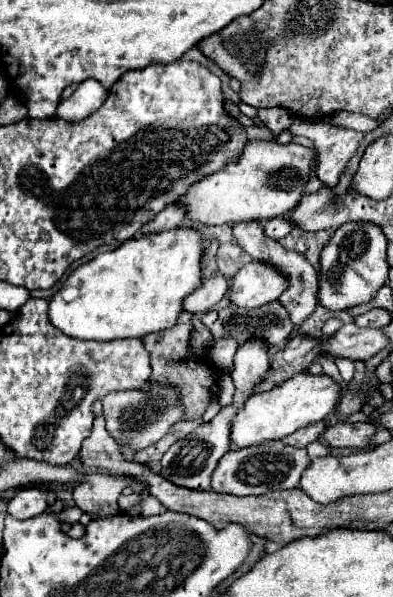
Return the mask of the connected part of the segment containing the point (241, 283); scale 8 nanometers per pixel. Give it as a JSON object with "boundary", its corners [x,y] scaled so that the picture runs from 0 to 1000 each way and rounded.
{"boundary":[[[636,437],[595,464],[585,501],[595,511],[651,518],[702,504],[733,484],[733,464],[692,441]]]}

